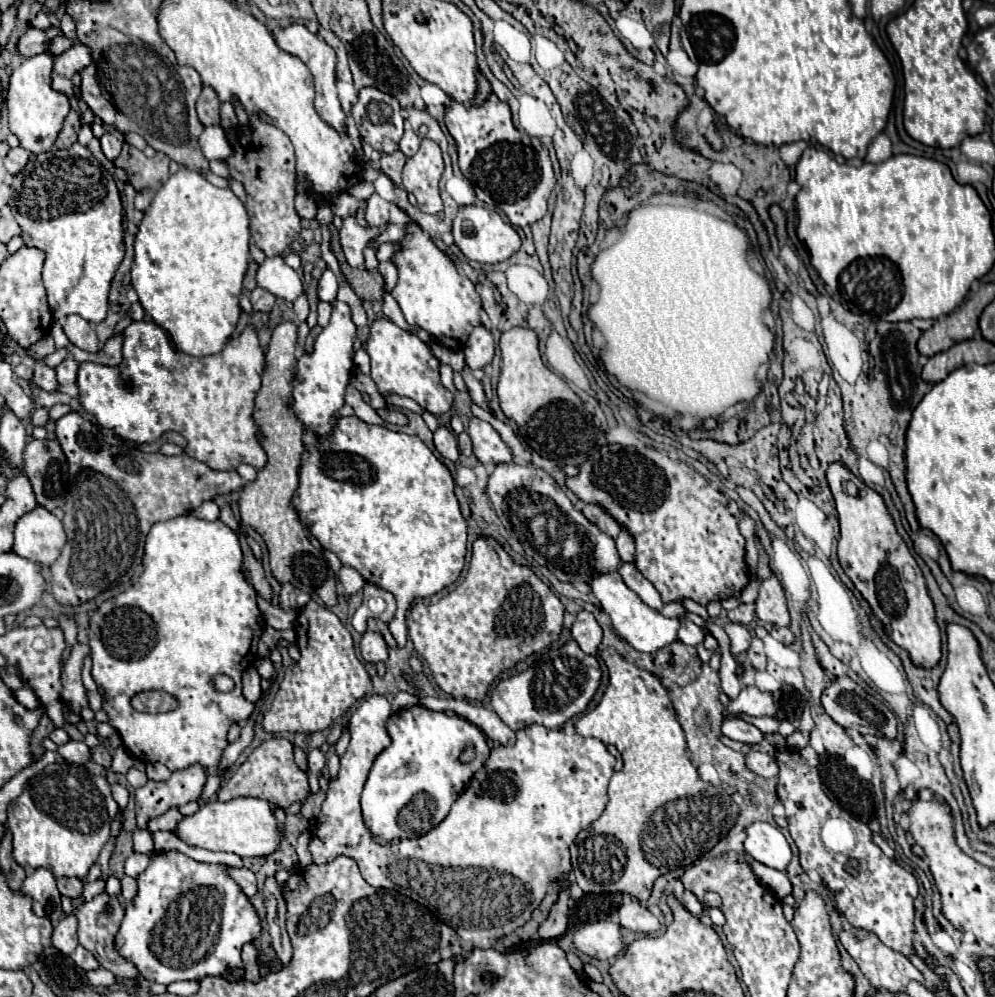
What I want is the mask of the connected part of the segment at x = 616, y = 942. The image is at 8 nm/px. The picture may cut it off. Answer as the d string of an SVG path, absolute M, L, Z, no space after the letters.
M614 918L581 925L573 936L573 944L579 952L597 958L609 960L615 958L621 950L621 926Z

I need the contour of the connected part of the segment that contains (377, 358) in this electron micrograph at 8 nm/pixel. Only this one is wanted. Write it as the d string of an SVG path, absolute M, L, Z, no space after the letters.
M387 318L375 320L371 324L371 334L367 338L365 350L371 358L371 378L375 380L379 392L385 396L387 392L407 396L415 400L421 408L429 410L431 414L443 414L453 404L453 394L443 388L439 380L439 360L433 358L429 346L421 342L417 336L401 330Z

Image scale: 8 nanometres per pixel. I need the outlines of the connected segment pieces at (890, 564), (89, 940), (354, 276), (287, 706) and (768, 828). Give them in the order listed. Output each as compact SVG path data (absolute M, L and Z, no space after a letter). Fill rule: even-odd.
M839 462L829 466L827 482L839 514L841 538L837 544L837 556L841 568L861 596L869 602L889 640L907 650L915 666L935 668L941 660L941 630L935 620L935 606L927 594L921 568L917 566L903 538L897 534L883 498L865 486L857 476L853 476L845 466L839 466ZM907 566L911 566L915 572L913 580L907 580L903 574L903 568Z
M107 892L97 894L93 900L77 906L77 922L79 922L77 936L79 936L79 944L83 948L87 948L101 962L101 968L105 968L117 976L123 976L123 978L137 978L139 972L135 970L135 966L131 966L129 962L123 962L123 958L113 948L113 938L121 926L123 914L125 914L125 908L121 906L117 896L111 896Z
M329 224L329 232L331 232L331 250L335 254L335 258L339 260L341 272L345 276L345 280L349 282L349 286L355 290L355 294L361 300L381 300L383 296L383 276L377 270L367 270L367 268L351 268L341 252L339 246L339 238L337 238L337 230L333 224Z
M311 600L311 602L309 602L309 604L305 606L305 608L301 608L301 610L299 610L299 614L297 614L297 622L295 622L295 632L297 632L297 636L295 636L295 638L297 638L297 646L299 646L299 652L301 652L301 660L299 660L297 664L293 664L293 666L289 666L289 670L285 672L285 676L283 676L283 680L281 680L281 684L279 684L279 690L277 690L277 694L273 696L273 702L271 702L271 708L269 708L269 710L267 710L267 714L263 716L263 726L265 726L265 730L269 730L269 732L317 732L317 730L325 730L325 728L329 728L329 726L331 726L331 722L335 722L335 720L339 720L339 718L341 718L341 716L343 716L343 714L345 714L345 712L347 712L347 710L349 710L349 708L351 708L351 706L353 706L353 704L355 704L355 702L357 702L359 698L363 698L365 694L369 694L369 692L371 692L371 680L369 680L369 674L365 672L365 666L363 666L363 664L361 664L361 662L357 660L357 656L355 656L355 652L353 652L353 638L351 638L351 634L349 634L349 630L347 630L347 628L345 628L345 626L341 624L341 620L339 620L339 618L337 618L337 616L335 616L335 614L333 614L331 610L327 610L327 608L325 608L325 606L321 606L319 602L315 602L315 600ZM303 622L307 624L307 630L305 630L305 636L301 636L301 634L297 632L297 630L301 630L301 626L303 626Z
M753 822L745 828L745 832L747 838L743 842L743 848L753 860L775 870L787 868L791 860L791 848L779 828L767 822Z

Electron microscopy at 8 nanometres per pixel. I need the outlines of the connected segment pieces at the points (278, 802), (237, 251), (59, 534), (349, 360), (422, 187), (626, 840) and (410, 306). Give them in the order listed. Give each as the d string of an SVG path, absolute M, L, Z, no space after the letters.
M271 738L265 740L261 746L257 746L251 756L223 782L223 786L217 790L217 800L227 802L233 798L261 798L267 800L271 810L287 808L297 800L305 800L309 794L307 774L295 764L293 760L293 746L287 738Z
M179 168L177 174L171 174L169 180L155 192L155 198L151 202L151 206L147 208L143 222L139 226L139 232L135 236L135 260L131 266L131 284L139 294L139 302L143 306L143 310L153 316L153 320L169 334L169 338L173 340L175 348L189 354L189 356L209 356L209 354L217 354L225 342L229 340L231 332L237 326L239 320L239 294L243 288L243 276L247 270L247 262L249 262L249 216L245 206L241 204L241 200L229 190L229 188L217 188L213 184L209 184L199 172L187 170L187 168Z
M37 506L17 520L13 552L35 564L41 564L43 574L47 574L47 568L59 556L65 540L61 520Z
M331 302L331 320L321 330L321 334L315 338L313 352L307 356L301 356L295 366L295 378L293 378L293 392L291 392L291 408L295 416L313 432L319 436L325 436L331 430L331 418L335 412L341 410L345 404L343 396L347 390L347 384L353 376L353 344L357 338L357 326L351 318L351 308L345 302Z
M421 140L421 148L415 156L407 158L403 168L403 188L417 198L419 210L437 214L443 210L439 196L439 178L443 174L441 148L433 140Z
M605 648L601 652L601 658L609 668L609 686L601 702L579 718L575 730L579 736L597 738L607 746L613 744L623 756L623 768L615 772L609 782L607 808L589 826L591 834L599 834L599 838L613 838L623 852L623 858L617 854L607 854L607 842L575 842L571 846L571 868L577 886L585 894L625 892L645 904L651 894L653 882L661 874L679 866L689 866L701 854L709 852L731 830L739 814L739 806L735 798L725 792L725 788L709 786L707 782L699 780L695 766L687 758L685 734L675 718L669 692L659 682L659 678L647 670L639 670L637 666L629 664L613 648Z
M409 220L405 224L405 236L399 240L401 250L391 256L391 262L397 266L399 278L391 296L399 302L405 320L429 332L439 344L451 350L461 350L475 326L479 326L481 298L475 292L475 286L469 278L461 276L453 260L443 254L421 228Z

